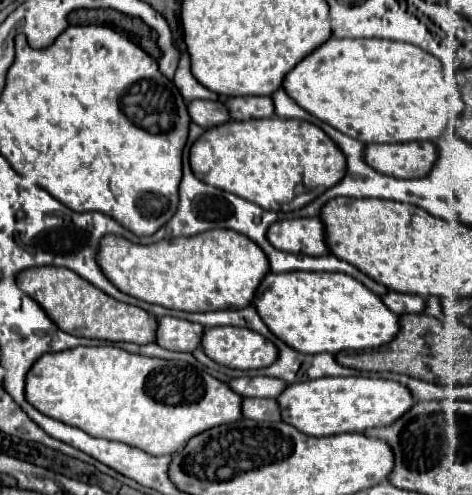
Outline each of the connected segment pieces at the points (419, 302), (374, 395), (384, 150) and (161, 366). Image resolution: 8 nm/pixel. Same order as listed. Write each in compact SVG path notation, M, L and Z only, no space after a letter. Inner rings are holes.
M388 292L382 300L398 316L400 314L408 314L408 312L424 312L424 298L422 296L416 296L416 294Z
M364 376L316 378L308 382L298 382L288 386L278 398L282 420L296 426L308 436L332 436L388 426L396 422L400 414L406 414L416 402L416 396L404 384Z
M432 142L368 144L364 158L376 172L394 178L422 178L436 164L438 148Z
M80 346L64 352L44 354L28 372L26 396L30 404L54 420L72 424L96 438L136 446L154 456L174 454L180 450L180 446L184 446L184 442L188 442L188 438L192 438L192 434L202 434L212 426L222 426L242 418L242 396L236 394L228 384L212 378L200 366L180 360L140 356L116 346Z

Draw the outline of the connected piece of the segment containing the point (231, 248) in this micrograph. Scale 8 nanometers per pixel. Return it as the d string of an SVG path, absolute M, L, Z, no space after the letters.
M214 228L178 240L160 240L148 246L134 244L122 236L104 236L98 252L98 264L102 272L108 276L108 280L116 282L116 288L124 294L184 312L210 312L250 306L256 282L260 282L260 278L268 274L268 258L264 250L260 250L260 246L256 246L256 242L252 242L248 236L226 228Z

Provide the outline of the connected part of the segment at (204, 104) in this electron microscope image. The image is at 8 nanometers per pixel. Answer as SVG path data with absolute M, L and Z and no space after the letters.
M194 100L194 102L190 102L188 104L188 114L190 114L192 122L200 124L206 130L232 120L226 104L210 102L210 100Z

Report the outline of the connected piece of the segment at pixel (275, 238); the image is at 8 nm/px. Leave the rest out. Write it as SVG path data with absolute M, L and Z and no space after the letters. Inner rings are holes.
M292 218L280 220L268 228L268 240L274 248L284 252L324 256L330 254L320 218Z

